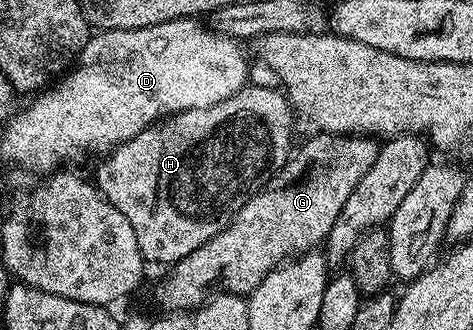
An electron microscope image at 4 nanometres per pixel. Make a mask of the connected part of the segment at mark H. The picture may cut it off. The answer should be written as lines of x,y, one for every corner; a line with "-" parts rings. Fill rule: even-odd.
246,85
231,97
227,97
227,101
219,101
219,105
211,105
207,109
187,109
186,111
178,111
176,115
167,115
164,119
159,119
147,129
140,131
135,137
128,139
126,143
121,143
118,147
113,148
108,152
107,157
102,158
105,160
98,165
95,183
101,194
105,196
105,200
115,209
119,209
119,213
123,213
123,217
127,217
127,221
131,221
131,229
135,229
135,241
141,250
142,259
150,264
172,265
183,257
187,257
187,253
195,253
195,249
199,249
199,245
203,245
206,239
215,237
223,231
225,226
236,218
239,211
243,209
245,202
262,190
289,162
291,152
295,147
293,119
295,120
294,108
280,90

